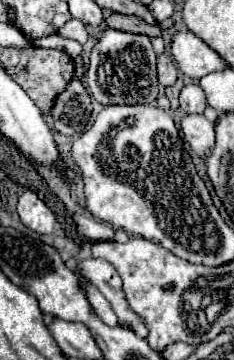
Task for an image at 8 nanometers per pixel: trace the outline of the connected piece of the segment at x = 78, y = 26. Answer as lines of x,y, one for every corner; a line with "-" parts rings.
70,19
60,31
58,31
62,37
68,37
68,39
74,39
78,43
86,43
88,39
88,31
86,31
86,25
80,21
80,19

